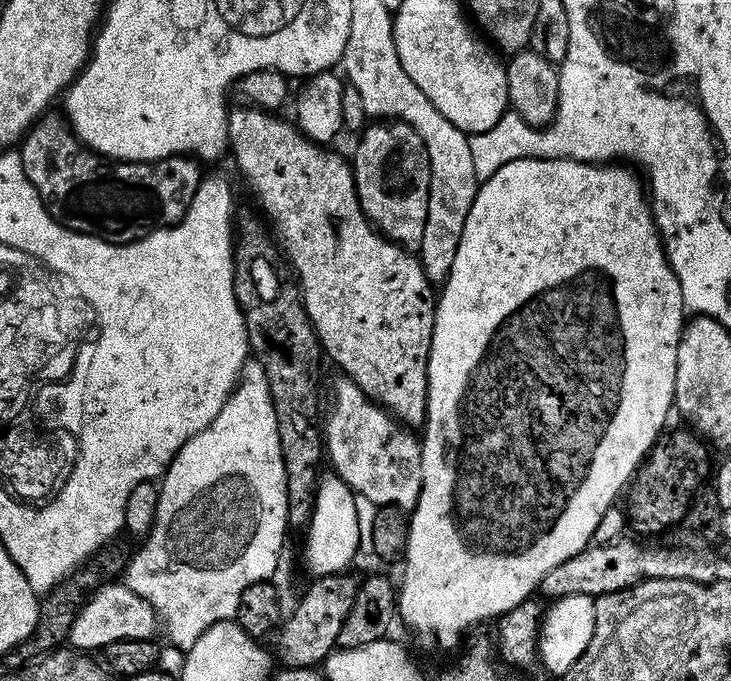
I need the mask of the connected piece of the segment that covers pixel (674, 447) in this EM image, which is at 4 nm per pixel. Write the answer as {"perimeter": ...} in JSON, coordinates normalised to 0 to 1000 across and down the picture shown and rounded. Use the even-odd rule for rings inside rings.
{"perimeter":[[[910,633],[881,671],[862,717],[865,730],[856,742],[858,768],[863,778],[866,775],[881,787],[892,787],[896,781],[908,781],[933,768],[943,756],[949,730],[959,721],[964,709],[962,705],[967,699],[970,703],[977,681],[969,677],[970,653],[951,633],[940,633]]]}

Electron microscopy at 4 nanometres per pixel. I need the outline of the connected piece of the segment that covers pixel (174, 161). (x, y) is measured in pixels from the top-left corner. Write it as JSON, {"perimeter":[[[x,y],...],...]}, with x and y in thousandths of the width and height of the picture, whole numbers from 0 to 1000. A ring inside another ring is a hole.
{"perimeter":[[[66,167],[48,185],[38,189],[26,207],[25,222],[30,250],[36,261],[52,279],[63,308],[71,319],[97,341],[118,336],[122,347],[135,347],[144,352],[179,355],[215,335],[234,332],[250,323],[265,285],[274,276],[276,263],[275,242],[264,231],[228,229],[226,235],[193,238],[167,235],[157,242],[153,258],[148,258],[149,236],[135,226],[120,226],[115,241],[109,241],[112,213],[103,194],[90,181],[86,169]]]}

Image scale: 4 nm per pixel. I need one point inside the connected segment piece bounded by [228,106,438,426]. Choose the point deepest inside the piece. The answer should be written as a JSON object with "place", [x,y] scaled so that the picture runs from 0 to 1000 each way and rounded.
{"place":[508,446]}

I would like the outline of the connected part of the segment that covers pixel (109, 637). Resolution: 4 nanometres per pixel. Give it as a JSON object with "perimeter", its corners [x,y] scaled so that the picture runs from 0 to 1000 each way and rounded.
{"perimeter":[[[155,855],[140,858],[119,880],[111,885],[109,894],[104,899],[101,913],[96,919],[92,944],[100,953],[126,954],[120,952],[137,952],[137,954],[142,954],[146,953],[149,946],[156,943],[167,943],[168,940],[207,940],[215,932],[212,928],[213,916],[216,922],[216,906],[212,896],[198,881],[189,878],[189,872],[183,872],[183,866],[178,866],[174,856]]]}

